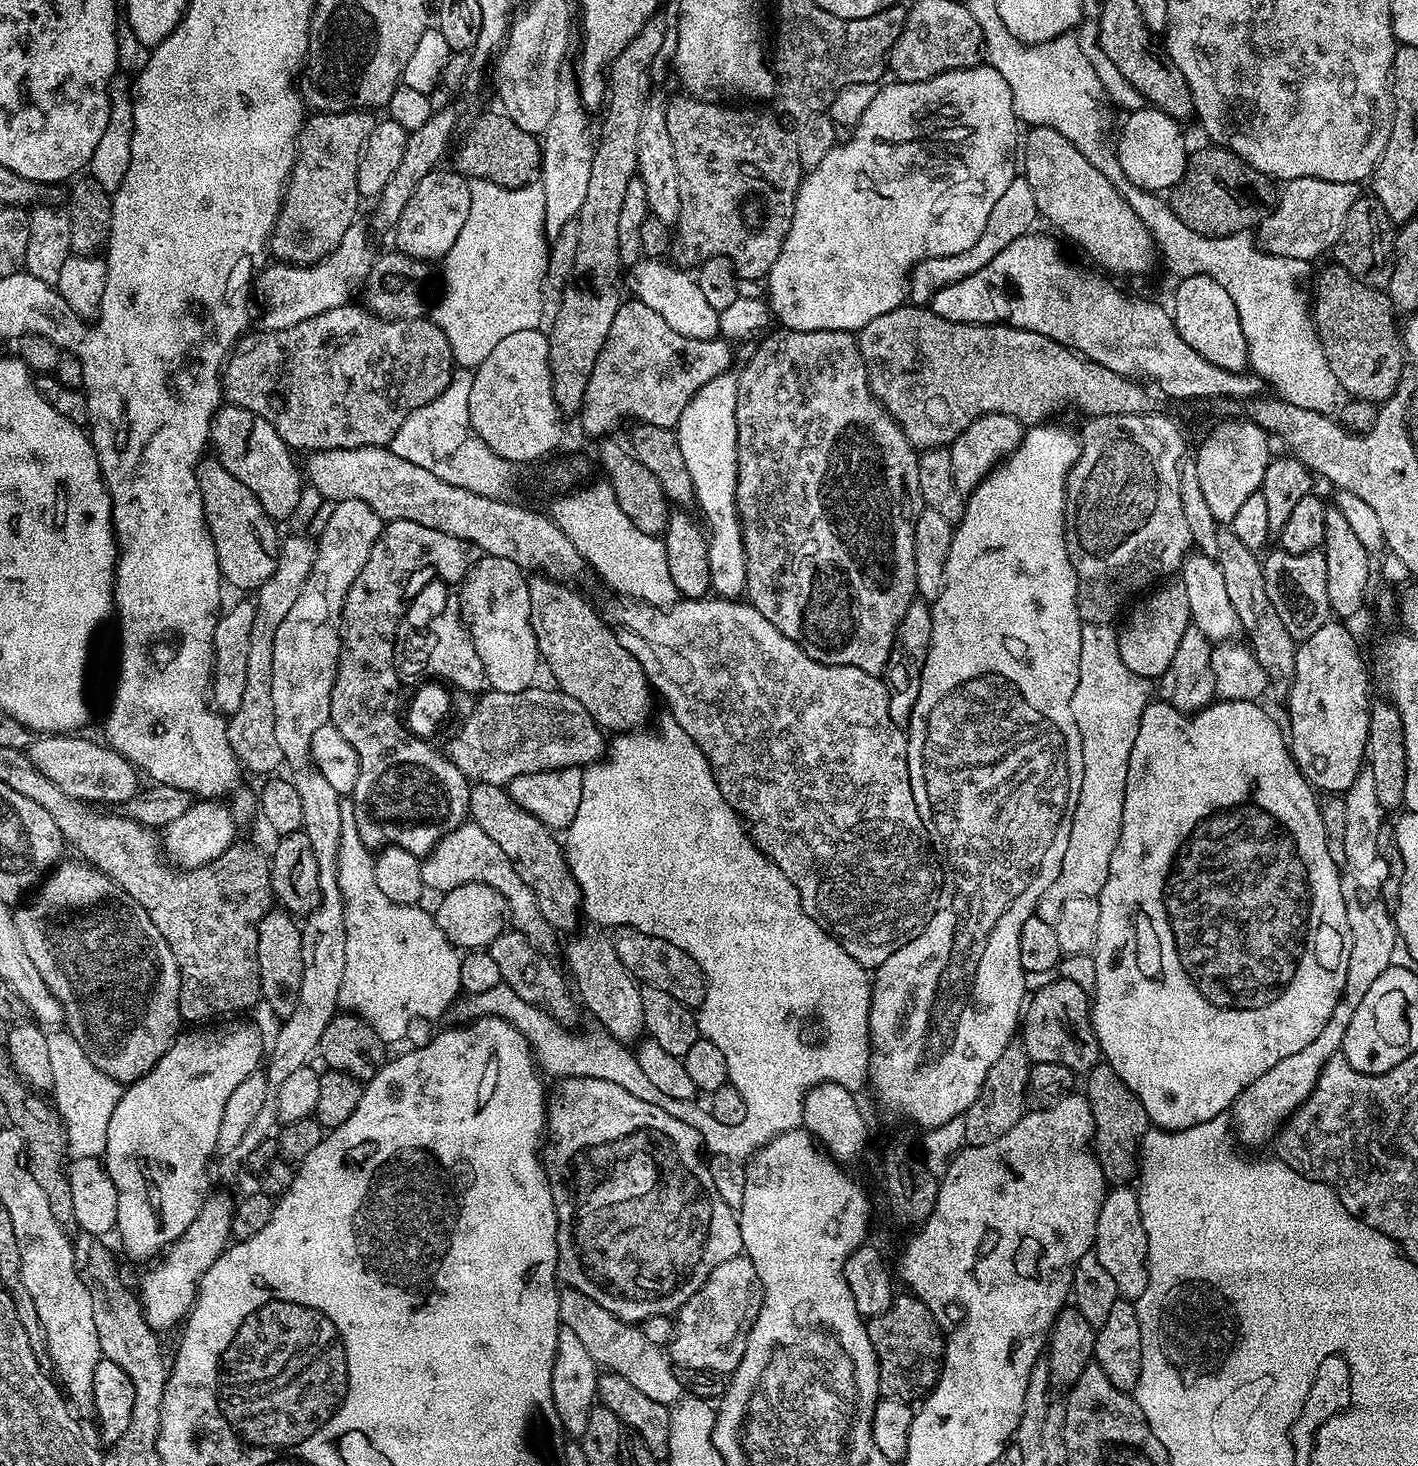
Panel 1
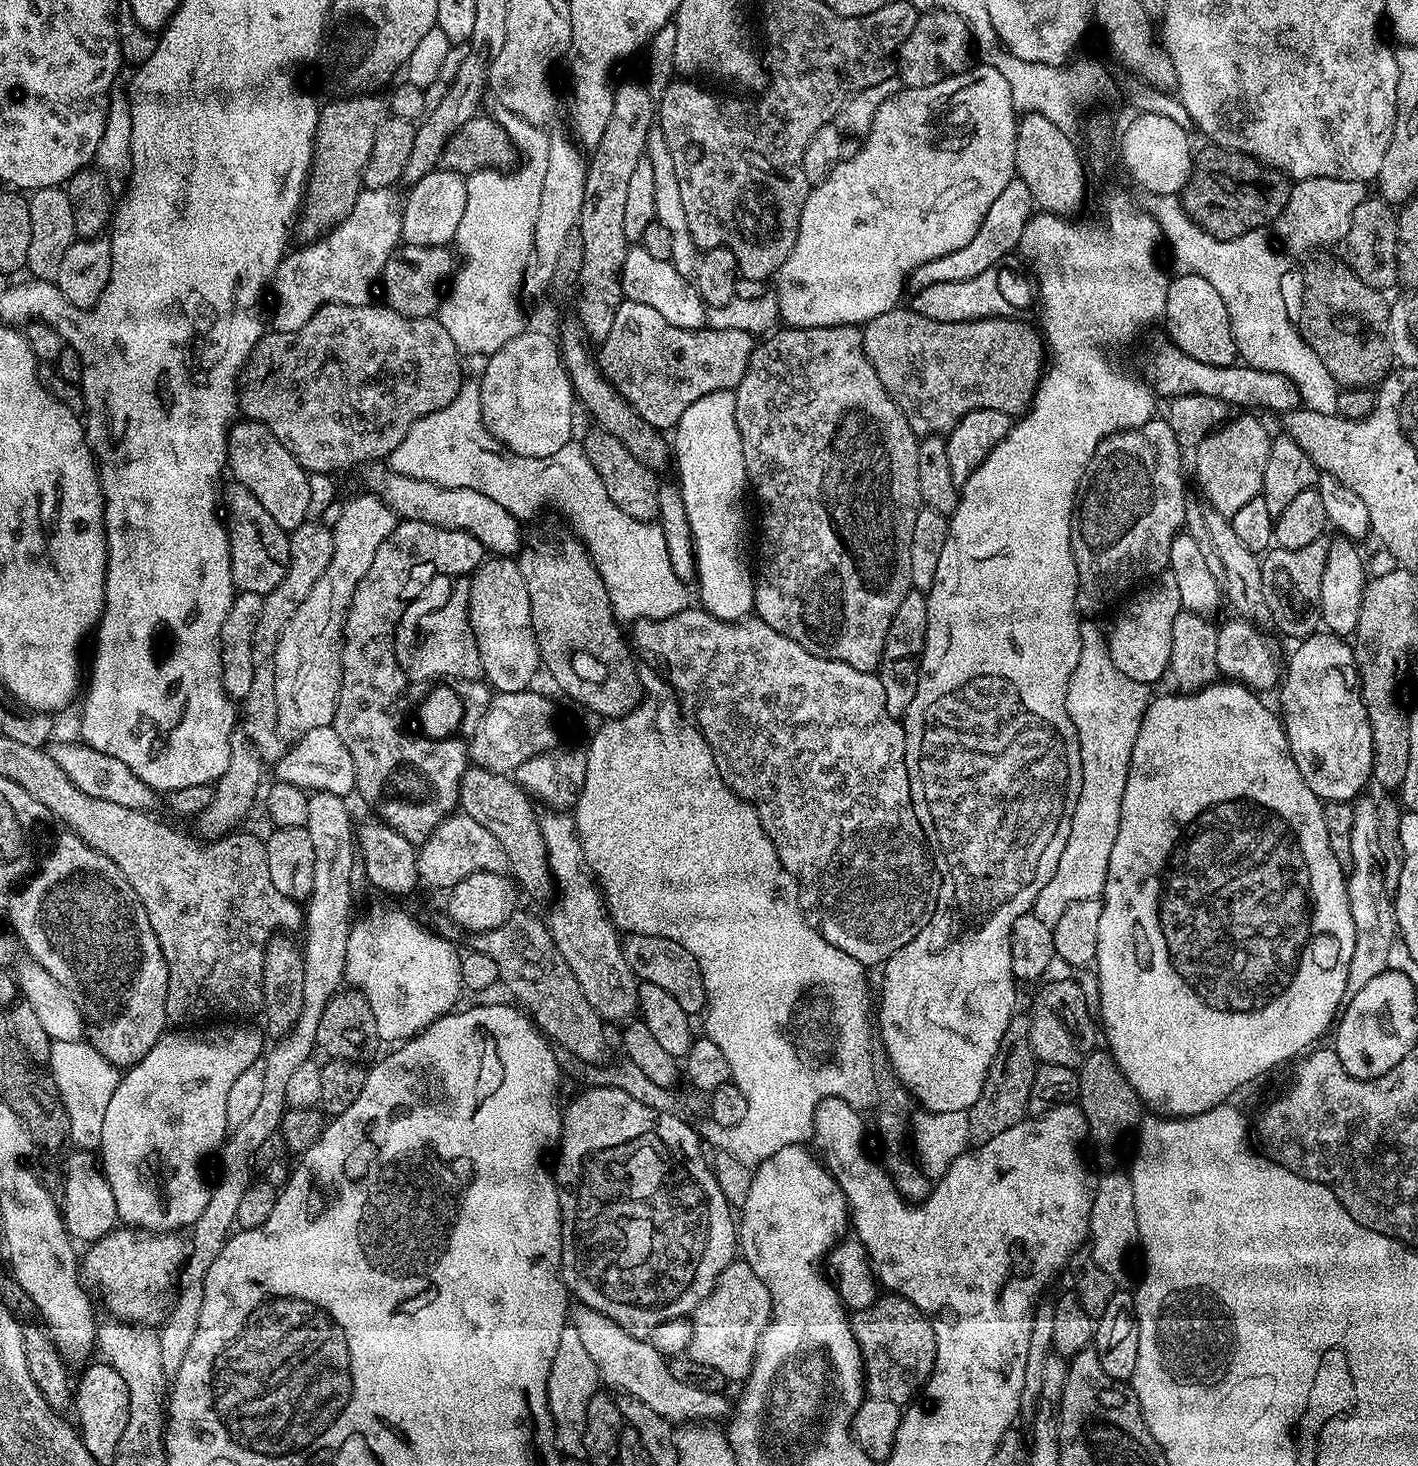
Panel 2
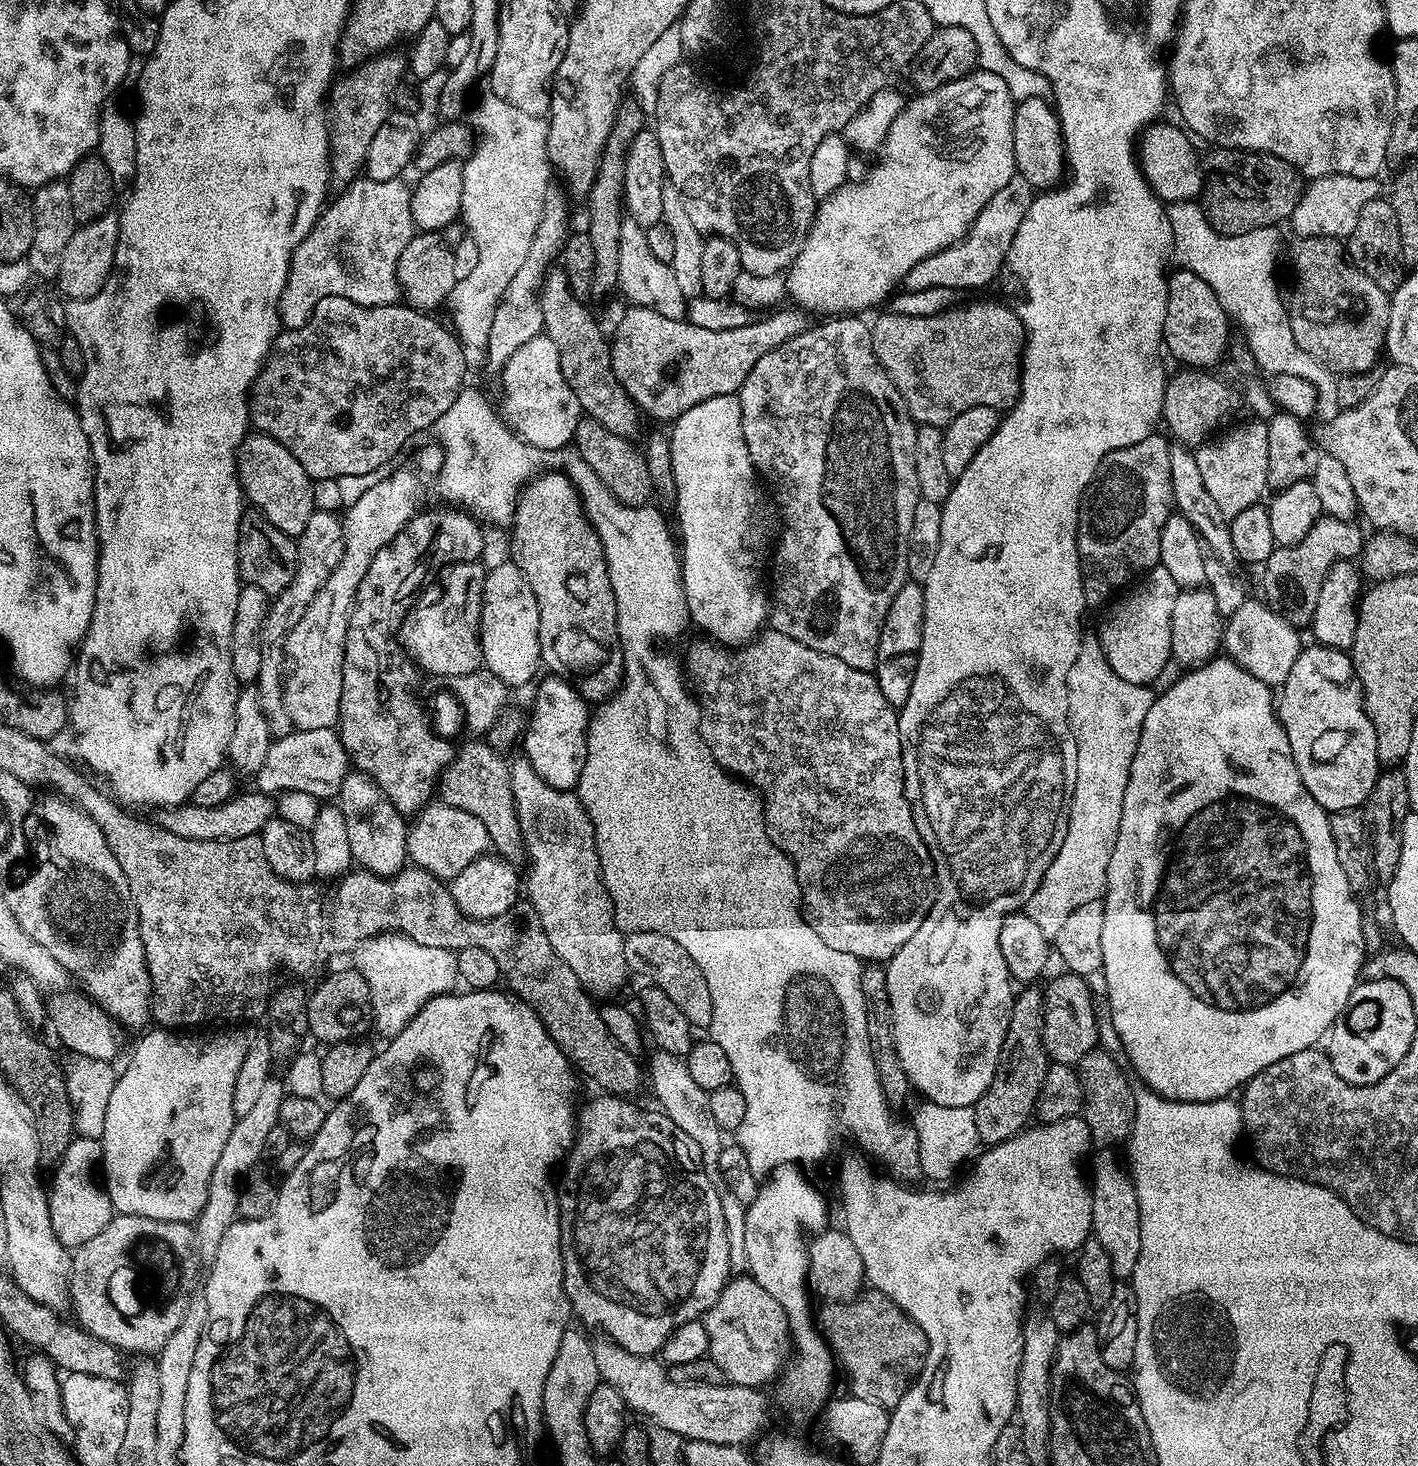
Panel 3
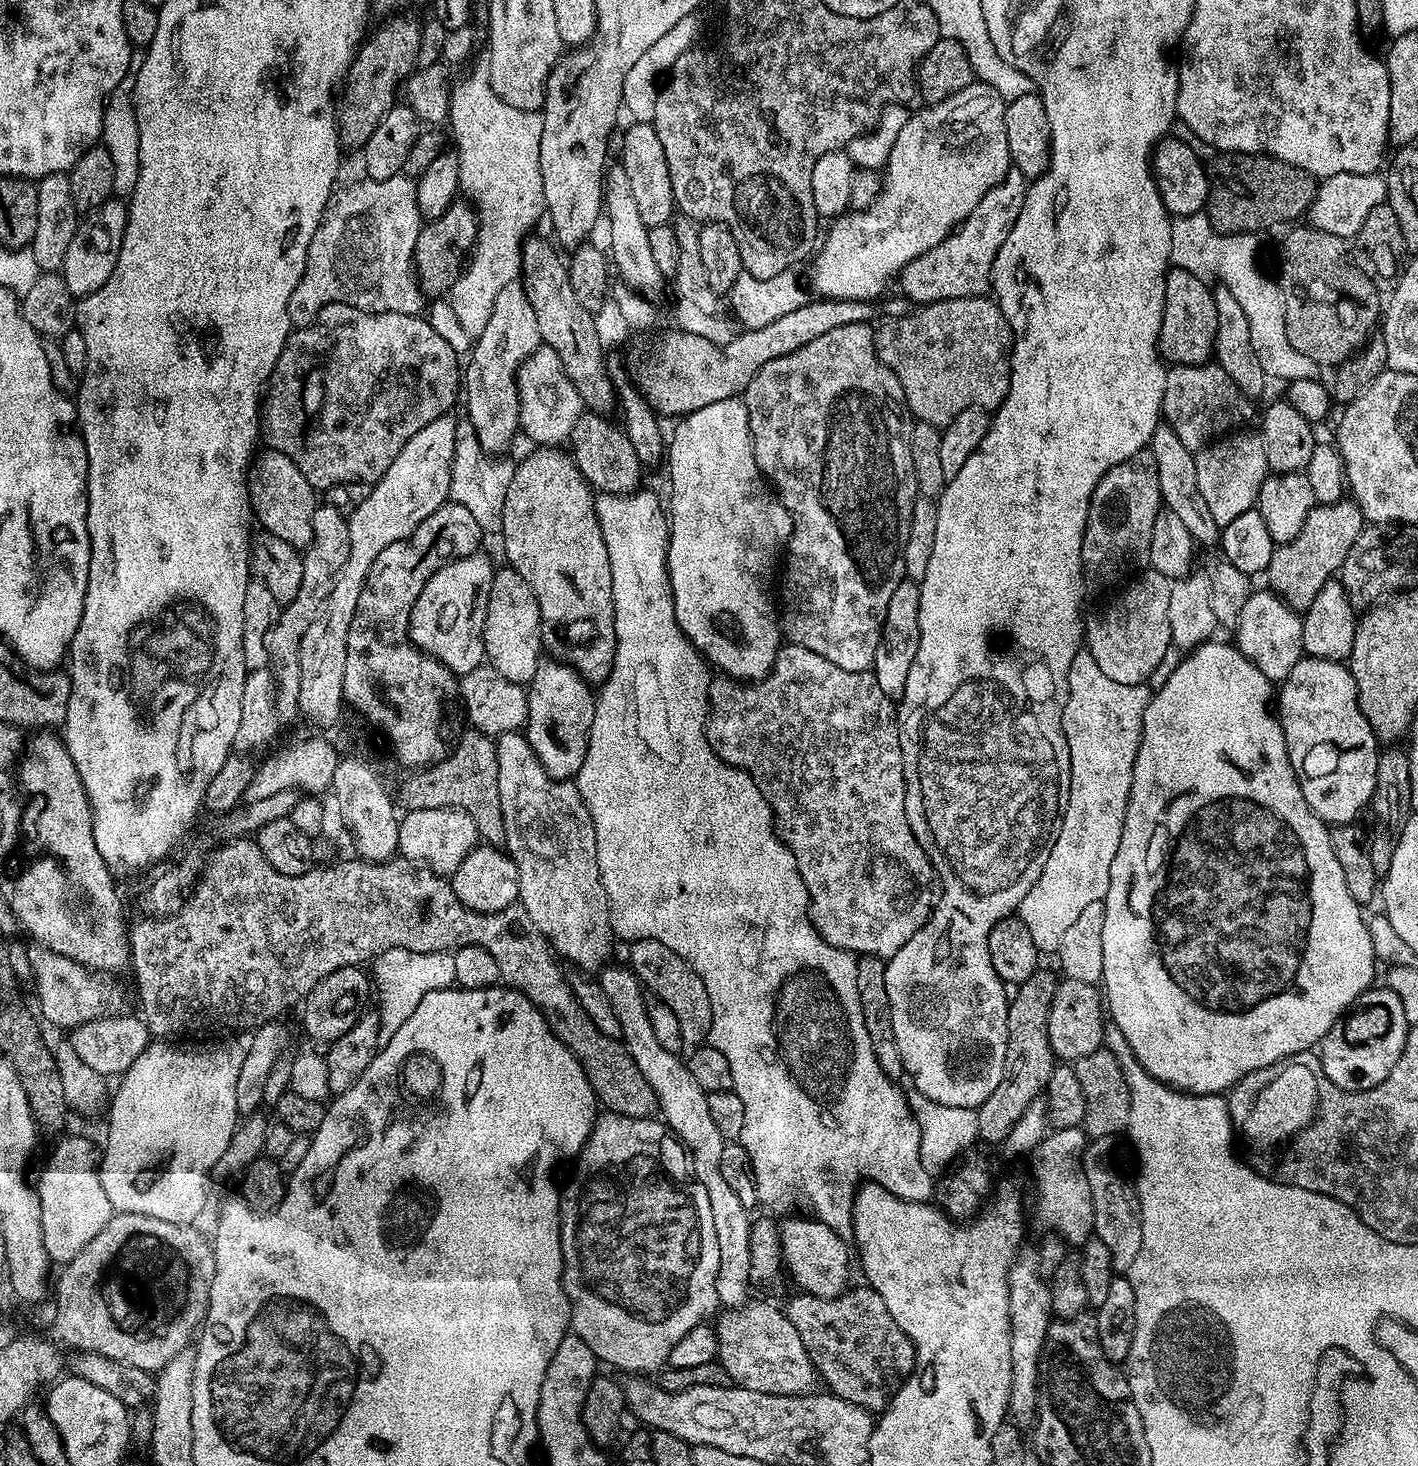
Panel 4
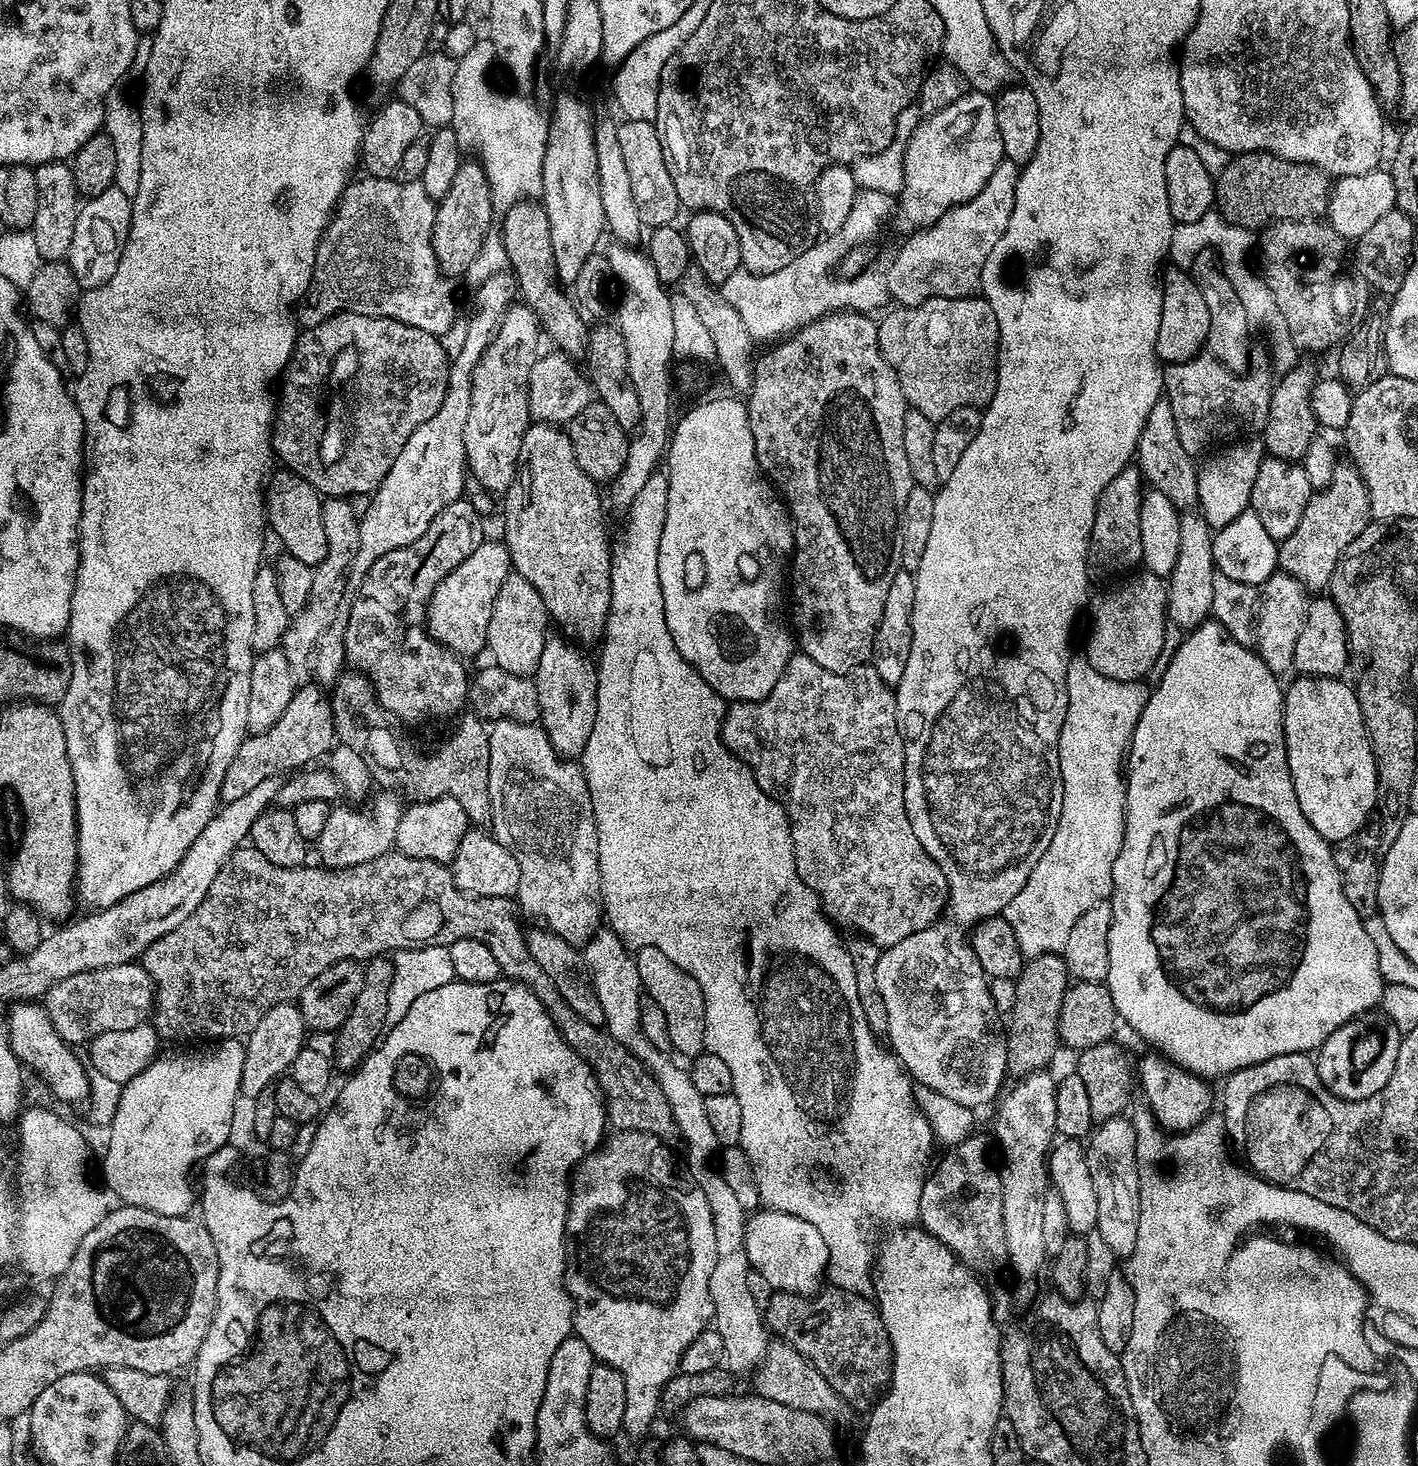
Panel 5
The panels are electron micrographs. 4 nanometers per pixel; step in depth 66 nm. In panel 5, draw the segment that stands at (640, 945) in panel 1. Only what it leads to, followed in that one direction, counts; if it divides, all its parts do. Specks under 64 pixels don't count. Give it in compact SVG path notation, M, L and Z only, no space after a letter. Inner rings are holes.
M646 946L635 953L638 966L638 978L641 989L646 993L651 1003L661 1008L666 1014L666 1026L670 1030L671 1051L681 1052L685 1058L691 1058L705 1051L706 1041L710 1036L710 1029L706 1026L706 1006L704 995L698 982L686 970L682 970L662 950L654 946Z

